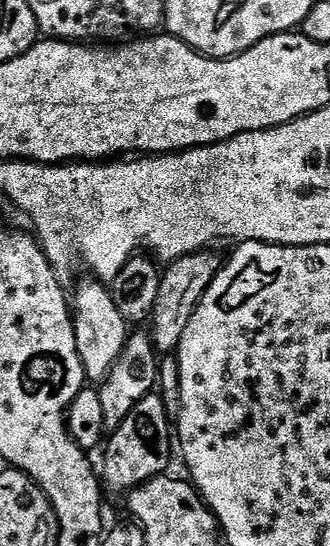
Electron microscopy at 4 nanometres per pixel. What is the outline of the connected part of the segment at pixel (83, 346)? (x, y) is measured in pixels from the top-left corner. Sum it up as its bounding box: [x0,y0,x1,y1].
[70,276,130,380]

